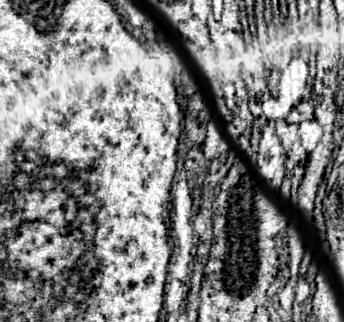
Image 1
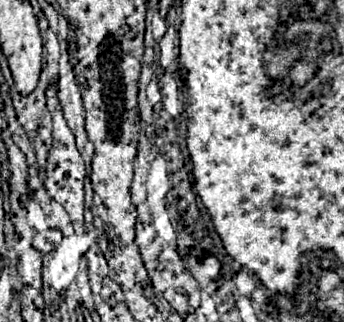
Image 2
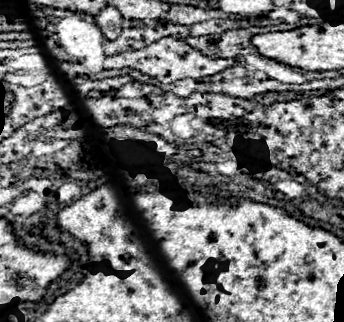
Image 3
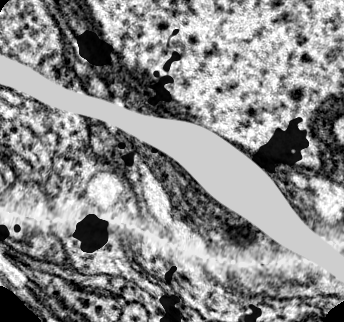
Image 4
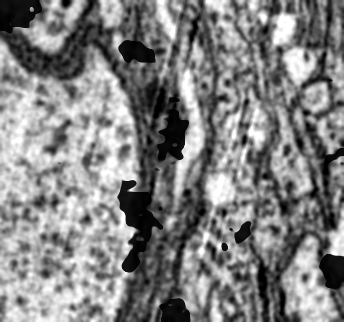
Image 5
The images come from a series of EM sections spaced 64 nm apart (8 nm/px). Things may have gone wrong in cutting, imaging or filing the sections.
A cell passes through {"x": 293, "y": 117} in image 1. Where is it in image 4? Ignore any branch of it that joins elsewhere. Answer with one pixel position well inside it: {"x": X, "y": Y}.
{"x": 133, "y": 319}

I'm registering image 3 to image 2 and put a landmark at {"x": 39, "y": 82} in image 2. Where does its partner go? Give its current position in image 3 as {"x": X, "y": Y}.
{"x": 267, "y": 57}

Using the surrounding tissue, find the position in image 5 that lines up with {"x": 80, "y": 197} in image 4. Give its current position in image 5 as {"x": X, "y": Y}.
{"x": 235, "y": 204}

